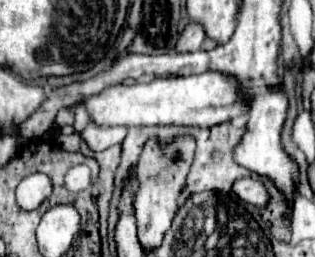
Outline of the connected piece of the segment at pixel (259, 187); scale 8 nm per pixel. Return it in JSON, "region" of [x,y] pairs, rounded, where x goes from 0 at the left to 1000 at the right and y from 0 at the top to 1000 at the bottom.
{"region":[[[768,693],[768,700],[743,708],[737,739],[775,786],[794,786],[806,802],[844,802],[857,786],[857,755],[851,755],[844,724],[825,700],[813,700],[813,693]]]}

